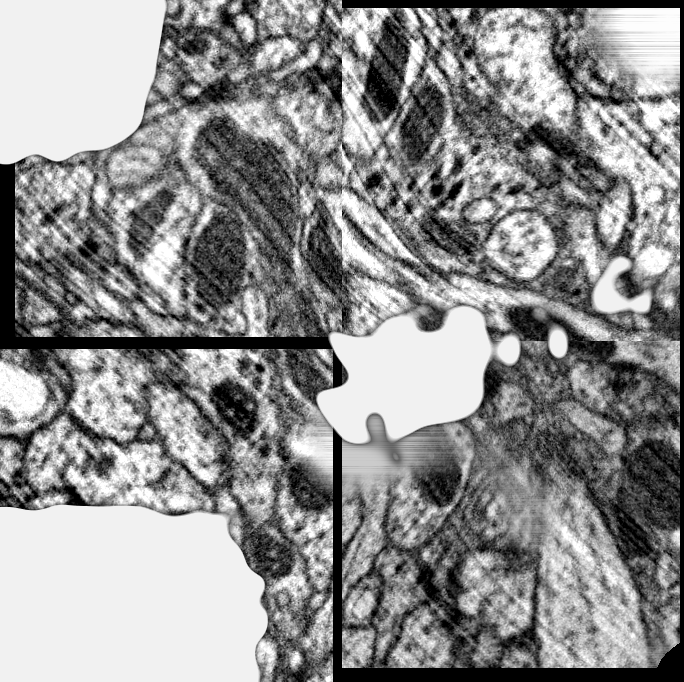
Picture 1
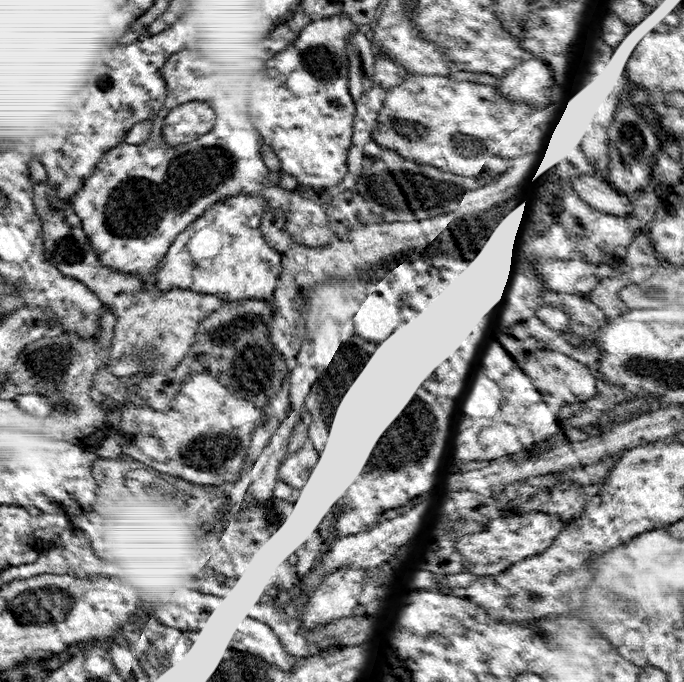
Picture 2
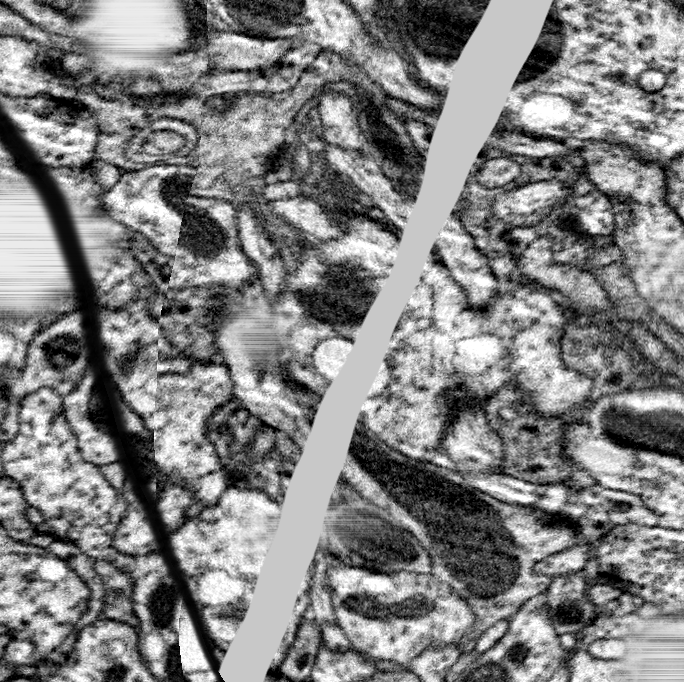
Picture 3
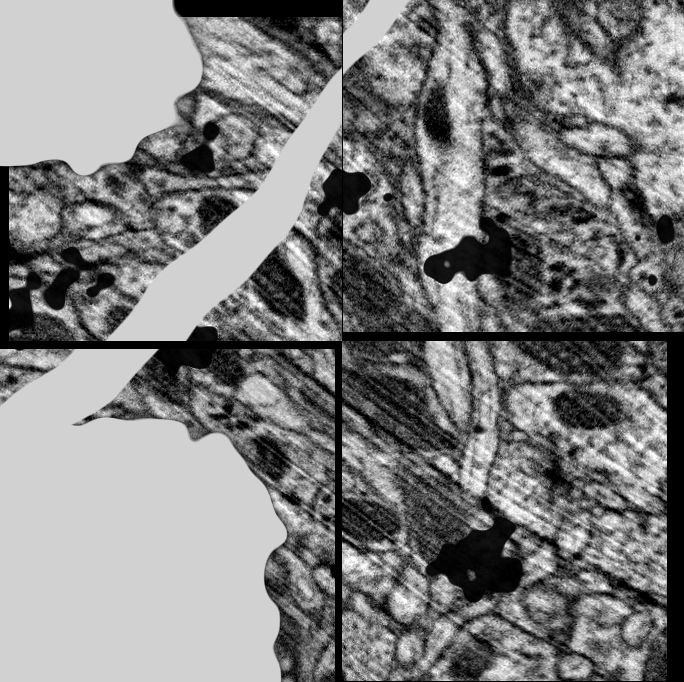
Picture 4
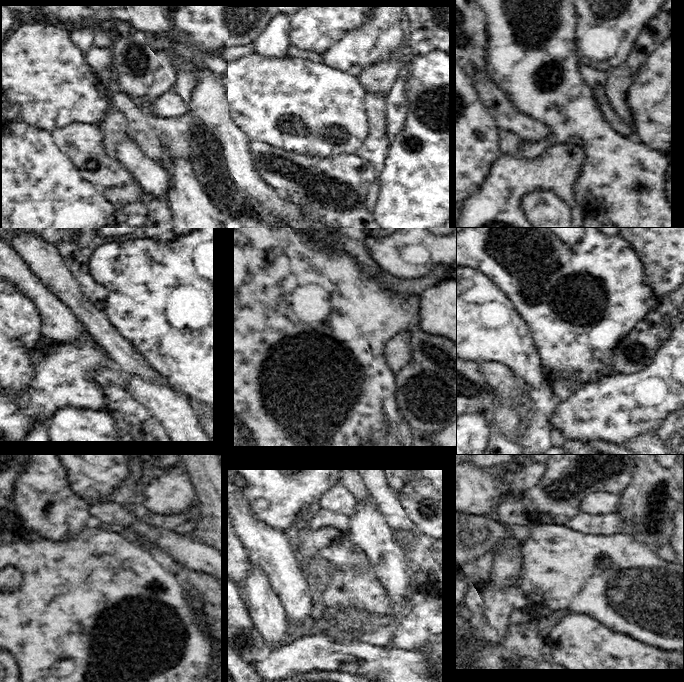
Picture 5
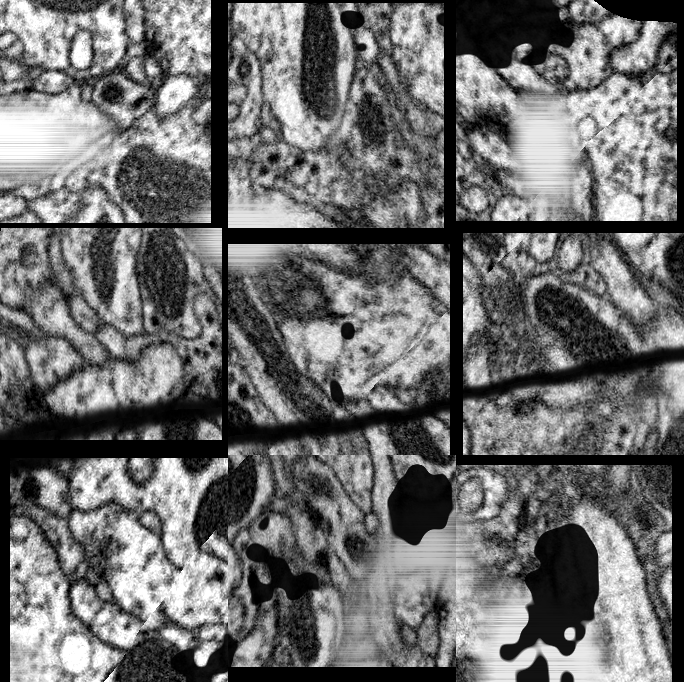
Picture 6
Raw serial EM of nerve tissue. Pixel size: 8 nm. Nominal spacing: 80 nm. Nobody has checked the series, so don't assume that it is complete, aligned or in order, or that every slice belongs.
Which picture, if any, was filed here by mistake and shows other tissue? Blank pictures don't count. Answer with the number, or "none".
none

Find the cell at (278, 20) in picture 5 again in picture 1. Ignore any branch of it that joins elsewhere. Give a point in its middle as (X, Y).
(131, 166)

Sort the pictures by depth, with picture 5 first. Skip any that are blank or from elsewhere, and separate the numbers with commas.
5, 2, 3, 6, 1, 4

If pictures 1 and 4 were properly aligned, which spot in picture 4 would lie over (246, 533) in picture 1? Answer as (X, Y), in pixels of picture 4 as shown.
(166, 387)

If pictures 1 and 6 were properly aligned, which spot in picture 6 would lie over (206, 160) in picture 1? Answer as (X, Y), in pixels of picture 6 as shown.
(126, 198)

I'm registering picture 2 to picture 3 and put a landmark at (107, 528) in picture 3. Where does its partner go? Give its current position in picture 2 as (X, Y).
(154, 72)

